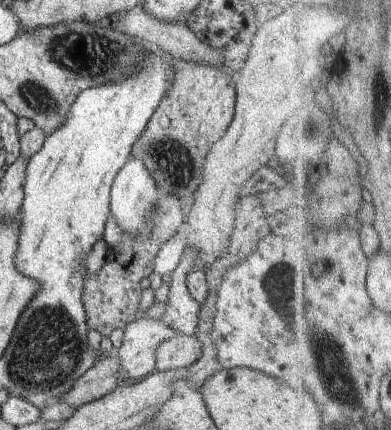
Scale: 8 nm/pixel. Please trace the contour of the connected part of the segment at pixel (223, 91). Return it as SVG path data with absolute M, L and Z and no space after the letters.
M174 59L172 61L174 83L169 87L166 97L161 99L160 105L153 113L147 128L138 136L137 142L132 148L130 157L144 162L160 193L176 196L179 200L194 195L202 181L202 165L206 159L206 153L218 139L224 137L236 109L236 90L234 85L236 76L227 73L227 68L217 68L194 62Z

